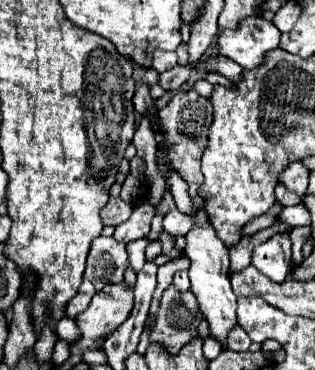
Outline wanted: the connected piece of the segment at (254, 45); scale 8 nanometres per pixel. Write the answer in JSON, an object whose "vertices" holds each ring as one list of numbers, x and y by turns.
{"vertices":[[247,17,237,29,223,29,217,35,217,47,223,57,233,59,243,69,261,65,263,55,279,45,281,31,263,17]]}

